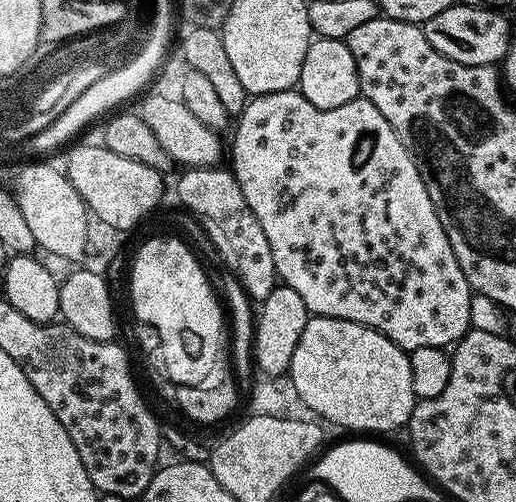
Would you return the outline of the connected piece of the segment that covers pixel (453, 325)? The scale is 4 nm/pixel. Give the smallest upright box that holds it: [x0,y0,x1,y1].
[230,89,474,351]

